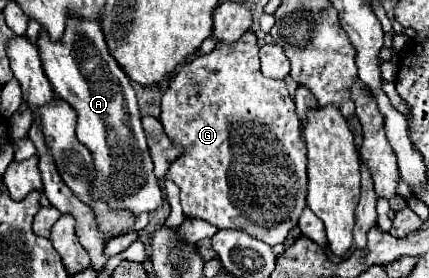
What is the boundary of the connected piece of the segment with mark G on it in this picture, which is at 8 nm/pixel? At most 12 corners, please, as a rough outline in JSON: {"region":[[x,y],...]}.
{"region":[[252,31],[186,63],[160,121],[186,217],[284,243],[306,145]]}

